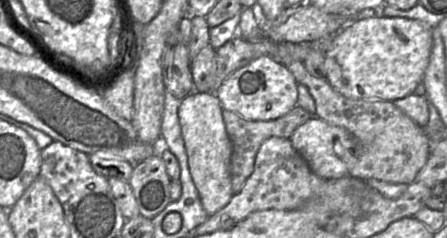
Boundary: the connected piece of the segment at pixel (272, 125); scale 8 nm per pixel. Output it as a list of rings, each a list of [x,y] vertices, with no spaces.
[[[298,105],[282,117],[266,121],[246,120],[232,111],[223,109],[222,118],[232,143],[230,162],[232,192],[234,194],[240,192],[244,183],[254,171],[256,154],[266,139],[270,137],[290,138],[300,125],[312,117],[313,115]]]

